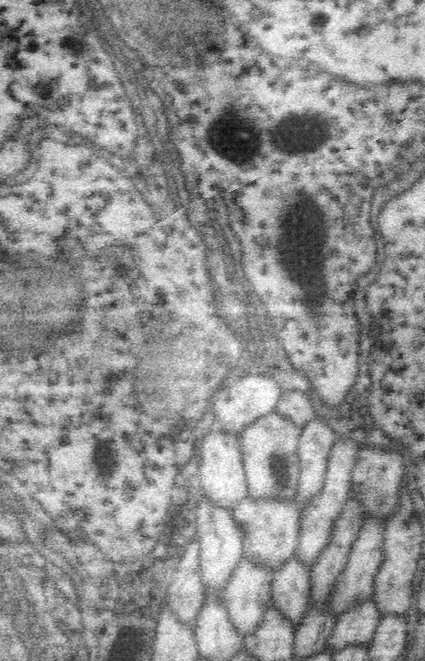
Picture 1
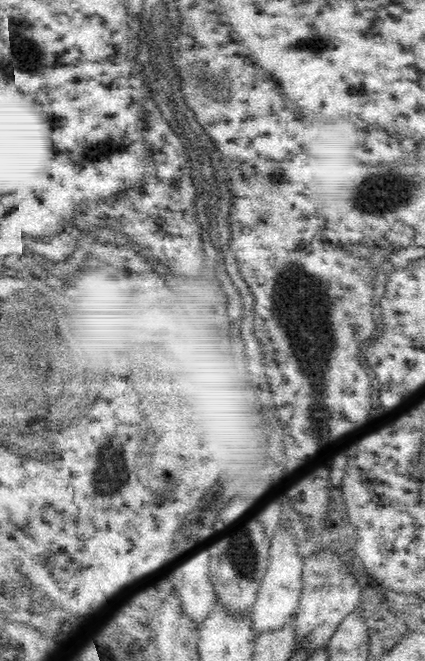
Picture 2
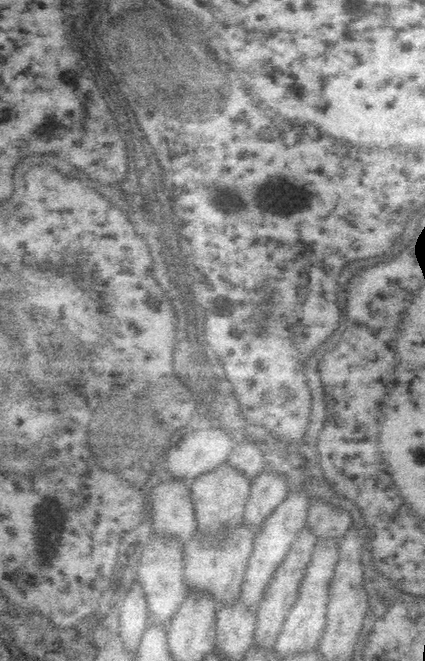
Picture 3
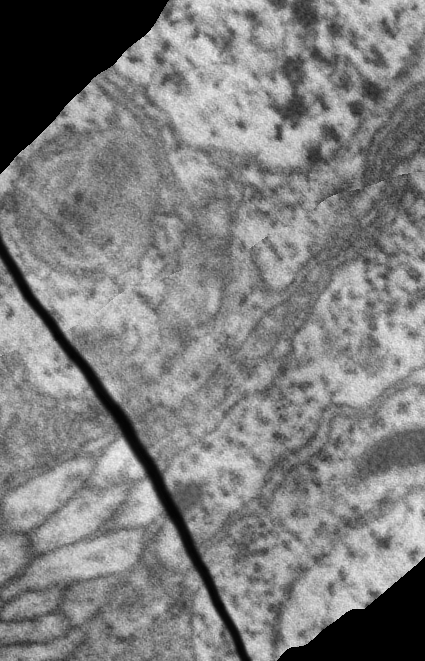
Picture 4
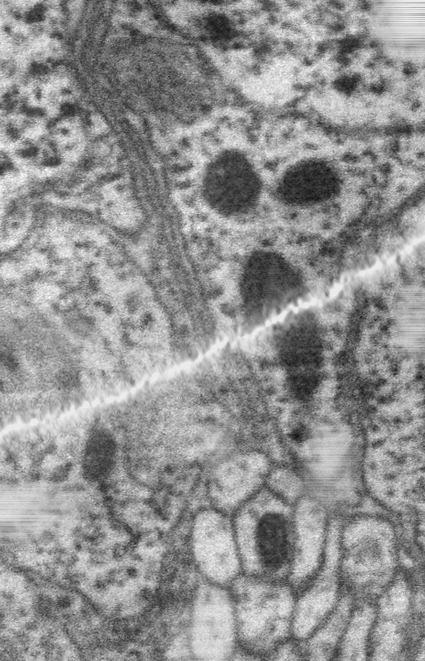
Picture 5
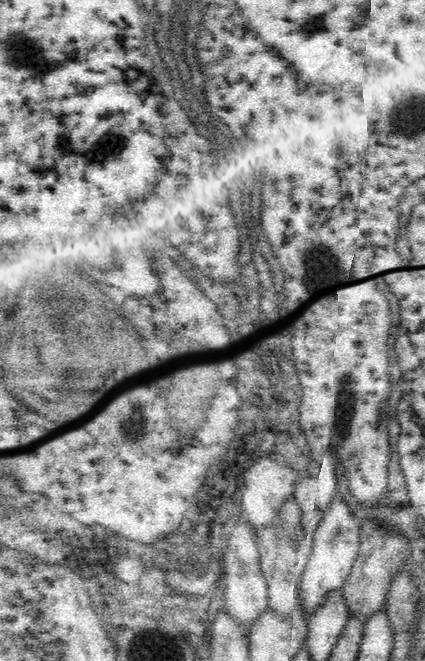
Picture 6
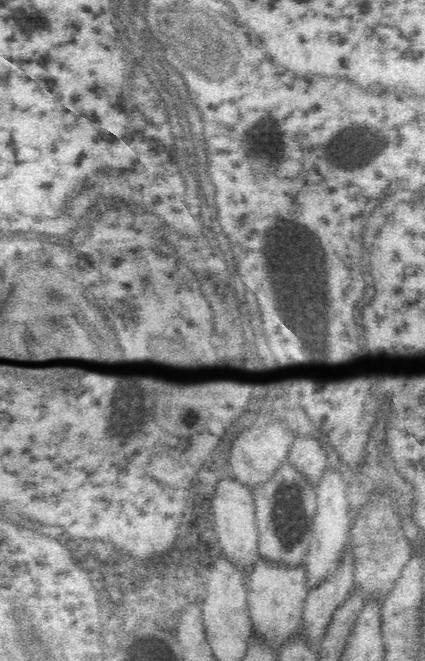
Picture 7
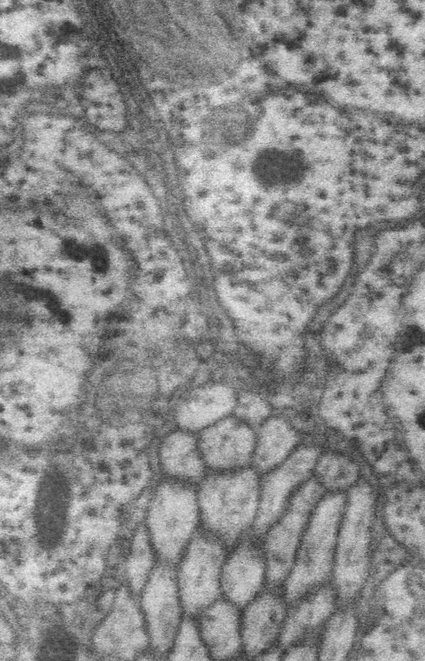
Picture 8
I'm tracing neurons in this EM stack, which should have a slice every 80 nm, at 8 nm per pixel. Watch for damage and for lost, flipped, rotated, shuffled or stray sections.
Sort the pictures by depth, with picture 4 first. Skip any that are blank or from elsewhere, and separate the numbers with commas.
4, 6, 2, 7, 5, 1, 3, 8

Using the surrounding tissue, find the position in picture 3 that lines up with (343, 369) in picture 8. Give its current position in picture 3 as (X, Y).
(336, 405)

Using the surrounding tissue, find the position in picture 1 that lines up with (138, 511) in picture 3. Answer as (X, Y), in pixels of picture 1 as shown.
(189, 453)

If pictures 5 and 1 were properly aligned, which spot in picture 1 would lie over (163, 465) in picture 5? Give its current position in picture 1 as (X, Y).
(173, 397)

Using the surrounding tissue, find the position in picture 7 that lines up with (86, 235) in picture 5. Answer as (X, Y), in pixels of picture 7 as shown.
(131, 217)

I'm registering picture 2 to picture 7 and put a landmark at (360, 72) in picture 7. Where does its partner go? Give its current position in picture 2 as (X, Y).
(370, 127)

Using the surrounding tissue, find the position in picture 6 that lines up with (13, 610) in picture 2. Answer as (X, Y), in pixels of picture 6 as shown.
(21, 533)

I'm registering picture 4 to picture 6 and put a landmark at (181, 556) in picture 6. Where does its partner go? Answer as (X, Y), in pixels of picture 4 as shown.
(32, 425)

